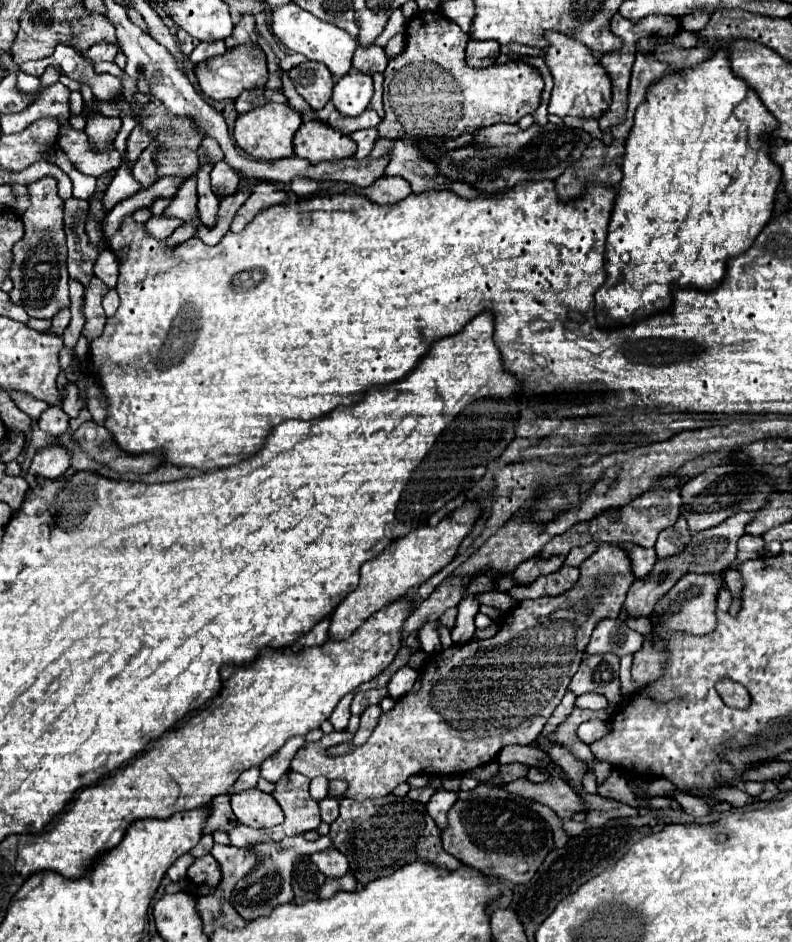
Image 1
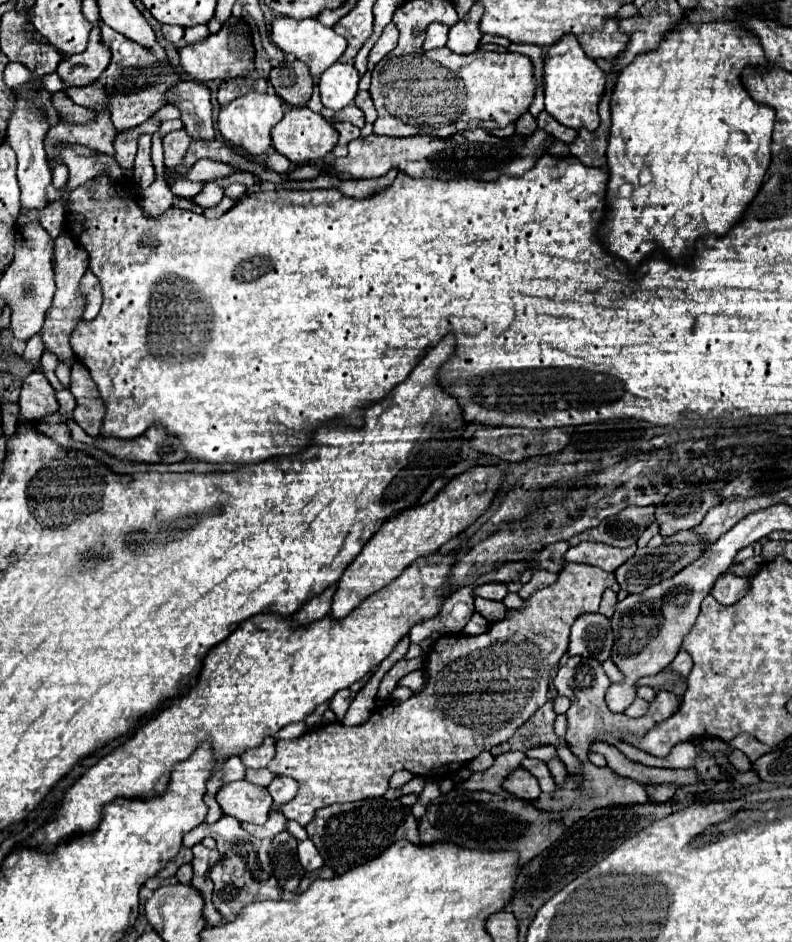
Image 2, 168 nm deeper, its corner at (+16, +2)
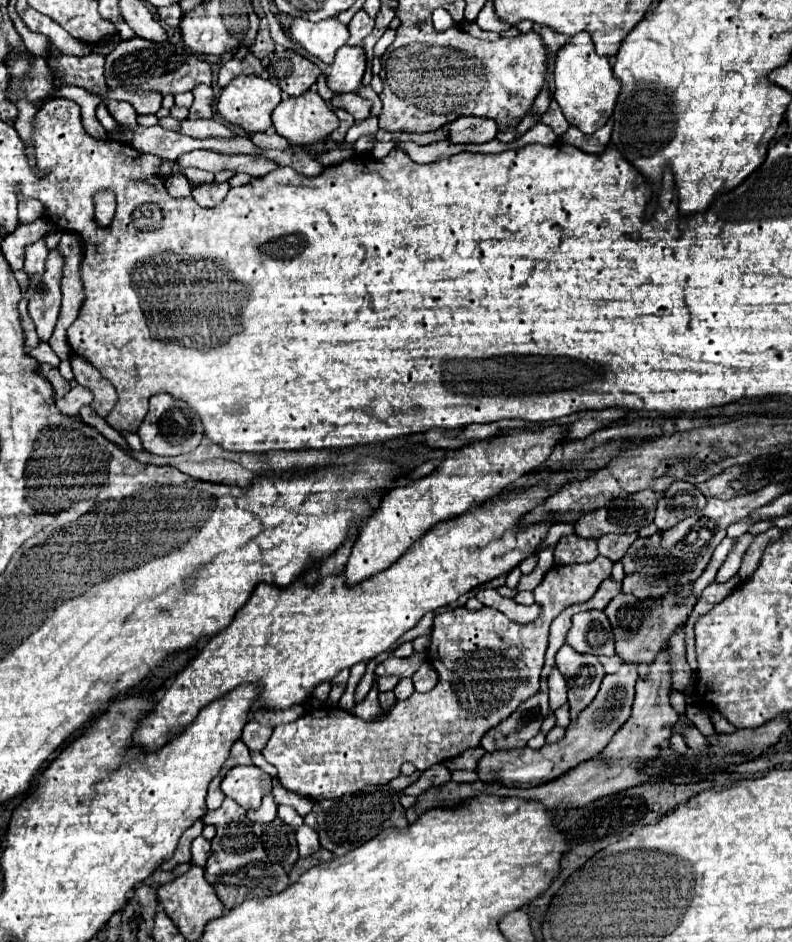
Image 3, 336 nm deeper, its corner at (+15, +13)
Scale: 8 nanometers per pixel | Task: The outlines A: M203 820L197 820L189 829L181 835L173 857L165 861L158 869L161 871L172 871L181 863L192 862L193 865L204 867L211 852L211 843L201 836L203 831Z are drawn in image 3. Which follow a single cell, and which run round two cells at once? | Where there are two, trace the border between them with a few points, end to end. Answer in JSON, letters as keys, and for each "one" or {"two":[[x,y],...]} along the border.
{"A":{"two":[[200,836],[197,836],[191,844],[192,861]]}}

